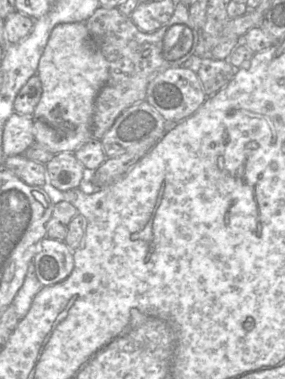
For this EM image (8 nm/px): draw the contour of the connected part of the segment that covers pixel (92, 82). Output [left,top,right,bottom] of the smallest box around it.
[32,22,109,155]

